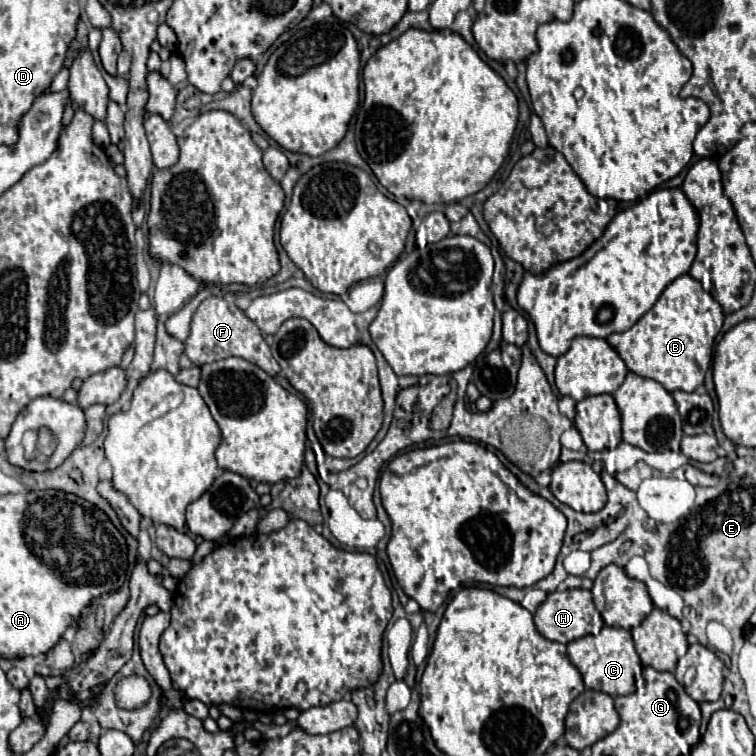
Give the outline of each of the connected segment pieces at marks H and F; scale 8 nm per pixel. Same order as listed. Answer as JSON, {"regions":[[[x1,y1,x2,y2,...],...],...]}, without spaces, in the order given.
{"regions":[[[582,588,564,590,564,592,560,592,560,590,550,592,548,598,536,610,534,622,536,622,538,632,544,638,560,642,560,644,568,644,568,642,572,642,576,638,582,638,582,636,588,636,588,634,598,634,602,630,602,626,604,626,604,620,602,620,600,612,594,606,592,592,582,590]],[[208,296,200,302,198,310,192,316,192,326,190,326,190,336,184,342,184,354,192,360,192,364,202,366,220,358,228,356,240,356,256,366,260,366,266,374,276,376,280,372,278,362,272,358,268,344,264,342,260,328,232,302,218,298,218,296]]]}

